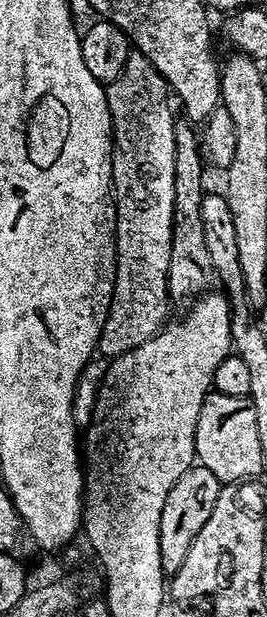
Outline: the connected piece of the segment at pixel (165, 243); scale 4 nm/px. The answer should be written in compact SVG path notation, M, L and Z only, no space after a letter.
M136 50L130 51L123 74L119 74L119 78L110 82L105 93L109 103L109 113L113 119L113 203L117 206L117 269L113 279L113 297L96 346L96 351L106 358L116 358L143 346L143 342L147 342L156 332L161 331L167 318L165 311L171 308L169 263L171 262L171 234L173 233L173 207L175 206L175 115L173 116L172 110L169 109L169 96L171 100L170 89L159 74L159 70L155 70L155 66L151 66L151 62L147 62L147 58L143 58L143 54Z

